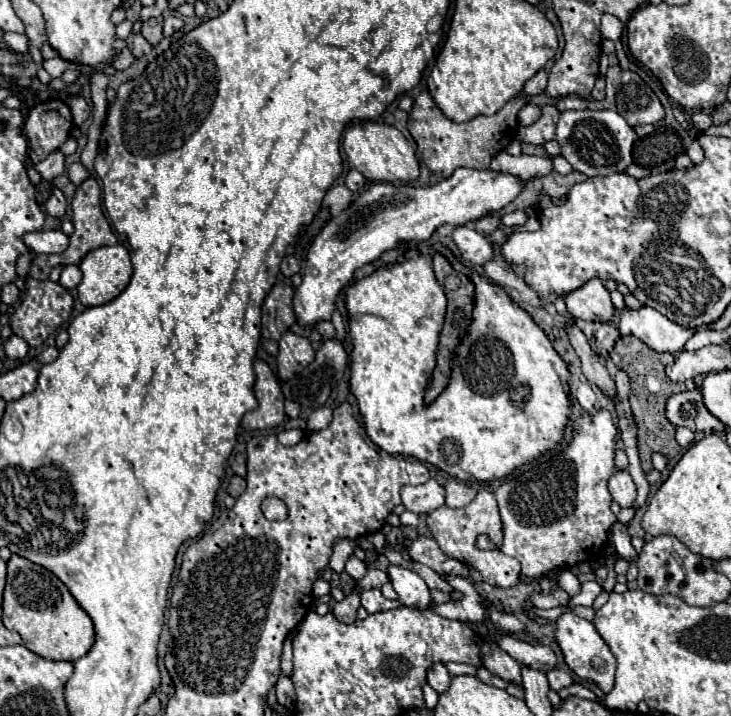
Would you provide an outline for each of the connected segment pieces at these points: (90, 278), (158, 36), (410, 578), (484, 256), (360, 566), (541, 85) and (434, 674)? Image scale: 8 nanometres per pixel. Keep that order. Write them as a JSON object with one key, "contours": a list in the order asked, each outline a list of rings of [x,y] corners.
{"contours":[[[[122,244],[88,252],[82,262],[78,298],[84,306],[100,306],[116,298],[132,278],[132,262]]],[[[150,18],[142,24],[142,36],[152,44],[156,46],[160,40],[162,40],[162,24],[158,24],[156,18]]],[[[390,566],[388,576],[390,576],[390,582],[392,582],[402,606],[420,608],[420,610],[430,606],[430,602],[432,602],[430,590],[418,574],[414,574],[412,570],[400,568],[400,566]]],[[[456,226],[452,230],[452,240],[458,246],[460,256],[472,264],[484,264],[494,256],[494,250],[488,238],[476,232],[472,226]]],[[[354,554],[346,560],[346,568],[344,568],[354,580],[362,580],[366,576],[366,564],[362,560],[358,560]]],[[[540,70],[536,76],[532,76],[526,84],[524,84],[524,94],[526,96],[536,96],[536,94],[542,94],[544,88],[546,88],[546,82],[548,82],[548,74],[546,70]]],[[[438,662],[438,664],[434,664],[434,666],[430,668],[430,672],[428,672],[428,684],[430,684],[438,694],[442,694],[442,692],[448,690],[448,686],[450,686],[450,674],[448,674],[448,670],[444,668],[442,662]]]]}

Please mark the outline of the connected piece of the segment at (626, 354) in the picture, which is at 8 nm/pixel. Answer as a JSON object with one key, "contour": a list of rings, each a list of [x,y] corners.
{"contour":[[[622,336],[614,350],[610,352],[612,362],[626,370],[630,376],[630,408],[634,414],[634,422],[638,426],[638,450],[640,450],[640,462],[642,462],[642,470],[650,472],[652,470],[652,454],[660,452],[666,458],[674,458],[680,452],[678,442],[674,440],[674,430],[676,426],[668,424],[666,416],[664,416],[664,400],[676,392],[684,392],[684,390],[692,390],[694,382],[686,380],[682,384],[672,382],[666,374],[664,368],[670,362],[670,356],[666,358],[666,352],[656,352],[650,346],[646,346],[642,340],[638,340],[636,336]]]}

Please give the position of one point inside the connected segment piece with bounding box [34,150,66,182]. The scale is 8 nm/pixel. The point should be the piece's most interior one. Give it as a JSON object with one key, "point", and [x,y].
{"point":[49,168]}

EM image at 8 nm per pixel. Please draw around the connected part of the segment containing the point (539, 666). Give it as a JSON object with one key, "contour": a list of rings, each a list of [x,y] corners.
{"contour":[[[508,636],[508,638],[500,638],[500,648],[508,652],[518,664],[540,672],[550,672],[556,666],[556,654],[550,646],[542,646],[542,644],[532,646],[530,642],[522,642]]]}

